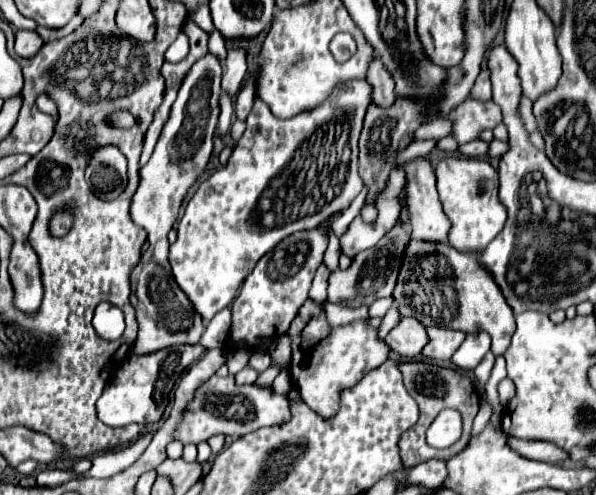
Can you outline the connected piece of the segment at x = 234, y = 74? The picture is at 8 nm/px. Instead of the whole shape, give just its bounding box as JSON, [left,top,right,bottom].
[222,47,246,97]

